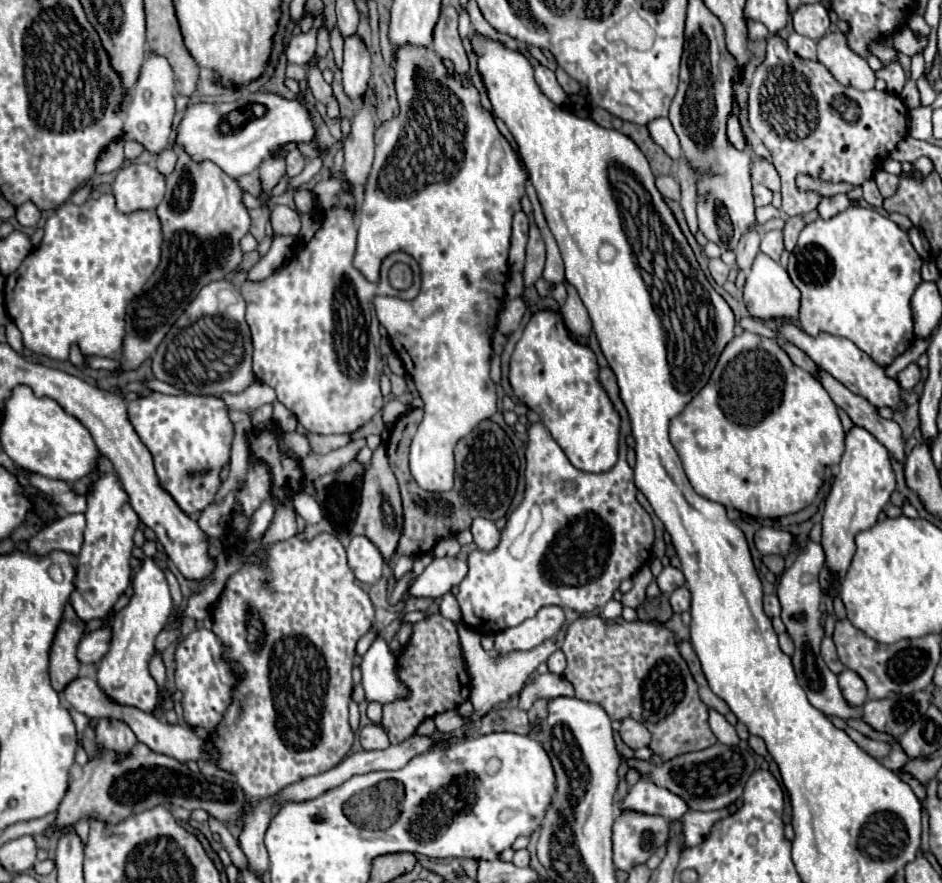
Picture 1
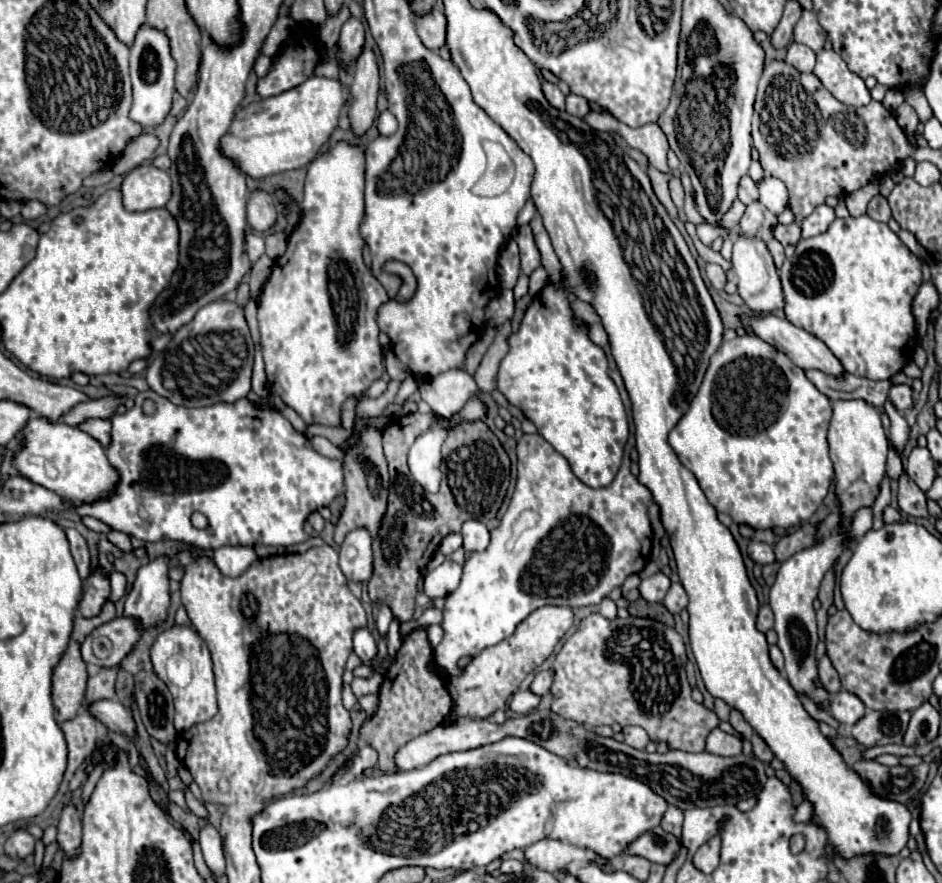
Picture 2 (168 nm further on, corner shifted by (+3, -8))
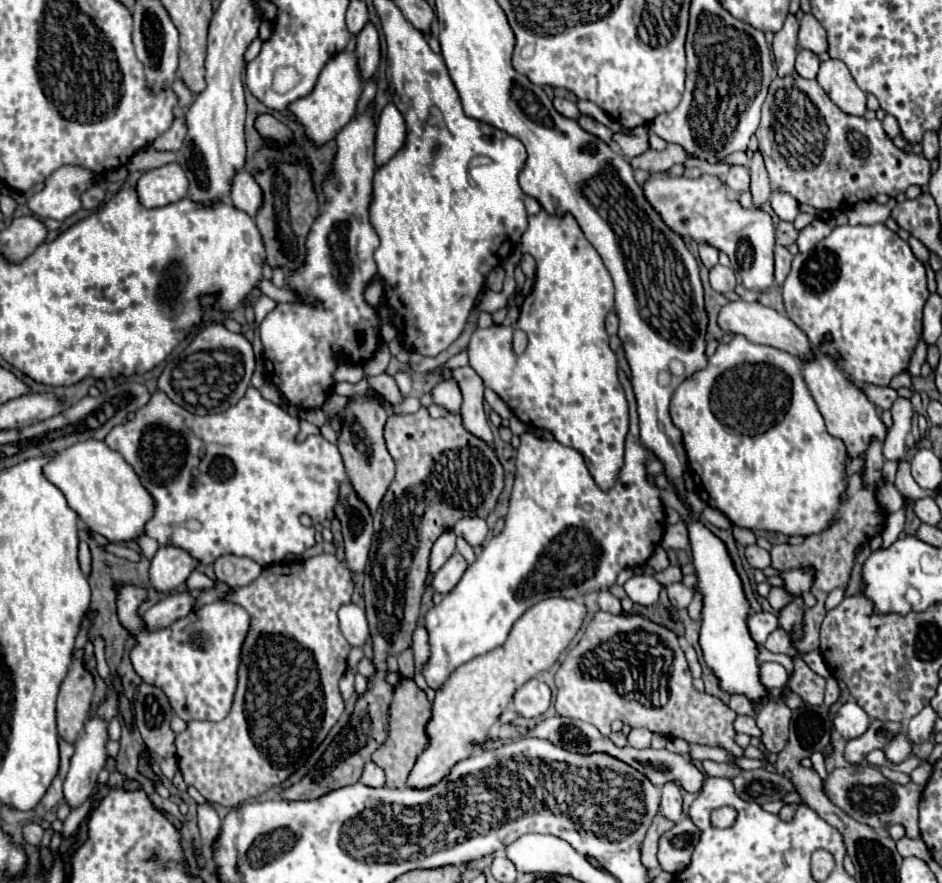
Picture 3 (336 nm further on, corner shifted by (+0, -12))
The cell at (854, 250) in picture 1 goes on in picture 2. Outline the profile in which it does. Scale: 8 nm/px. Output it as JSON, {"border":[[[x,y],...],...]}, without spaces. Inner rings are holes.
{"border":[[[858,216],[858,218],[836,218],[828,232],[826,234],[820,234],[820,236],[812,236],[812,238],[806,238],[806,240],[800,240],[798,246],[796,246],[796,252],[792,258],[788,258],[784,262],[784,266],[780,268],[780,280],[782,280],[782,294],[784,294],[784,314],[786,314],[786,320],[790,320],[794,326],[798,328],[804,328],[806,332],[810,332],[812,336],[816,336],[818,340],[822,340],[830,352],[842,362],[844,370],[854,374],[854,376],[864,376],[864,378],[870,378],[870,380],[890,380],[896,372],[900,372],[910,360],[912,360],[912,354],[914,354],[914,346],[916,346],[916,322],[914,322],[914,316],[912,316],[912,300],[922,284],[922,262],[918,256],[914,256],[904,244],[902,240],[888,228],[888,224],[884,222],[876,222],[872,220],[870,216]]]}

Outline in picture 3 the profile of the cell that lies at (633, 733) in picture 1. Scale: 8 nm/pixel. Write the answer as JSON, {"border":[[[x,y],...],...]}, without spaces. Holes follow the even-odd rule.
{"border":[[[633,728],[627,738],[629,738],[629,744],[631,744],[633,748],[649,748],[651,732],[645,730],[645,728]]]}

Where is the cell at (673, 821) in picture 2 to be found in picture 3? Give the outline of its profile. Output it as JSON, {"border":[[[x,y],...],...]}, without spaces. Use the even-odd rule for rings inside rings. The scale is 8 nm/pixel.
{"border":[[[663,786],[663,798],[659,804],[659,814],[671,822],[679,822],[683,816],[683,804],[681,804],[681,790],[677,786]]]}

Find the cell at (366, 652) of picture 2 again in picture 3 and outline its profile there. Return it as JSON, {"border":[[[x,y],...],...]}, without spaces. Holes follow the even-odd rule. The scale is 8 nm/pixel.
{"border":[[[357,604],[341,606],[339,610],[339,624],[341,632],[351,646],[363,646],[369,640],[369,626],[365,612]]]}

